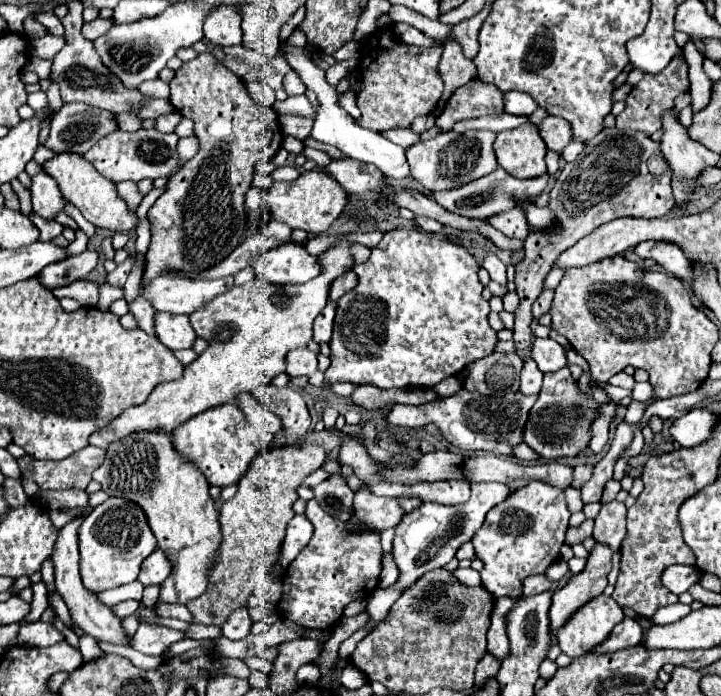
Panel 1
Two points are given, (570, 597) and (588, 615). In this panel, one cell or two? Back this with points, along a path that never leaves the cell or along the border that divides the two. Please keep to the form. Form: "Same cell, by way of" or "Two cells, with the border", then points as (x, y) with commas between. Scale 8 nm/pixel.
Two cells, with the border (558, 644), (558, 631), (563, 626), (566, 626), (566, 623), (570, 621), (573, 614), (579, 608), (587, 605), (587, 602), (603, 594)

